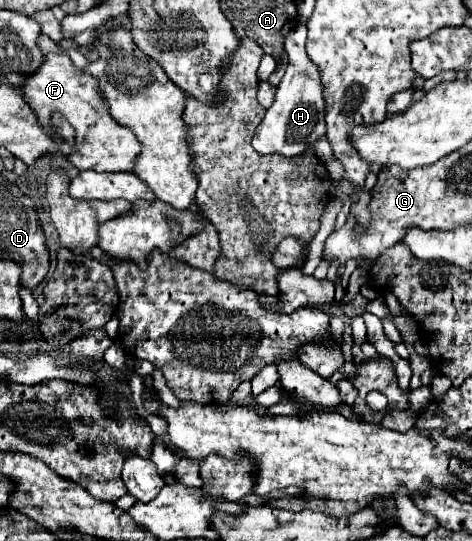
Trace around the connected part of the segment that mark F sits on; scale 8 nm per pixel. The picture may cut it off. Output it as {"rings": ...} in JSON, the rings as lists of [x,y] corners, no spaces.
{"rings":[[[49,54],[41,64],[41,70],[27,78],[23,96],[47,130],[51,126],[51,112],[61,112],[77,130],[77,158],[73,158],[73,166],[97,172],[133,172],[135,158],[141,154],[139,140],[131,130],[111,118],[97,78],[75,68],[69,56]]]}

